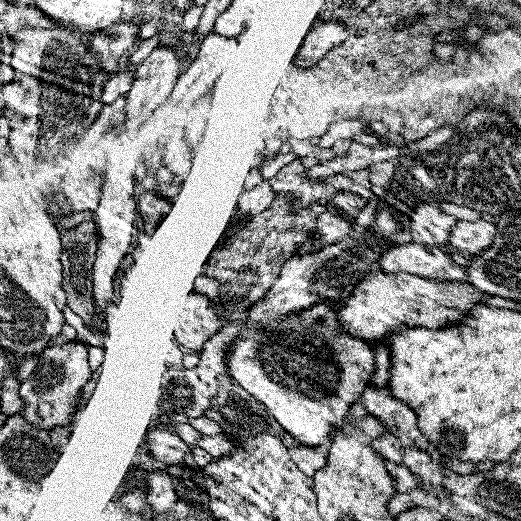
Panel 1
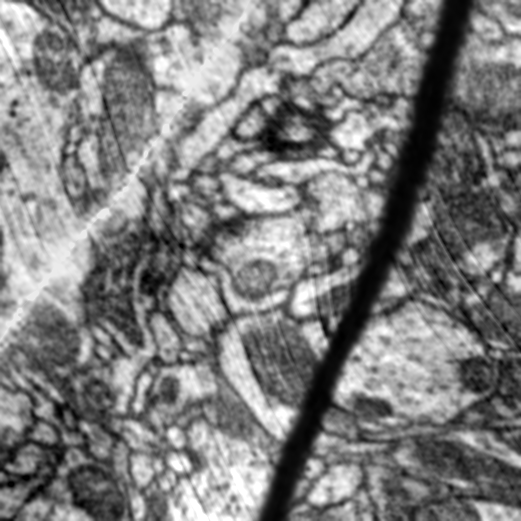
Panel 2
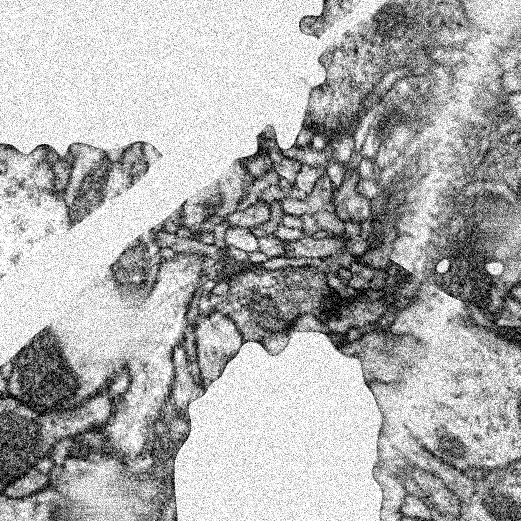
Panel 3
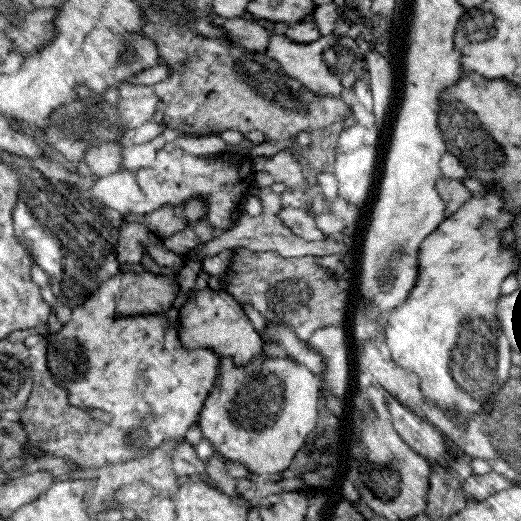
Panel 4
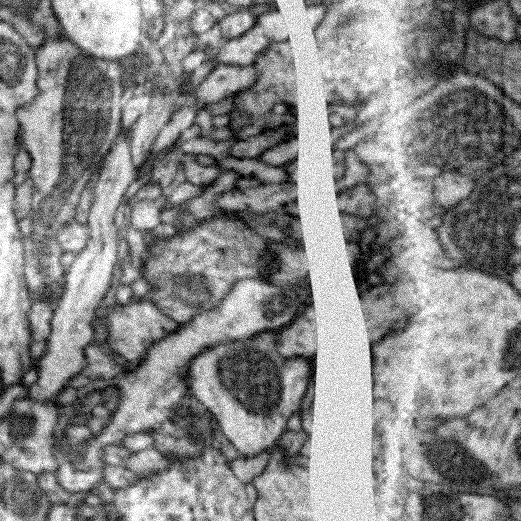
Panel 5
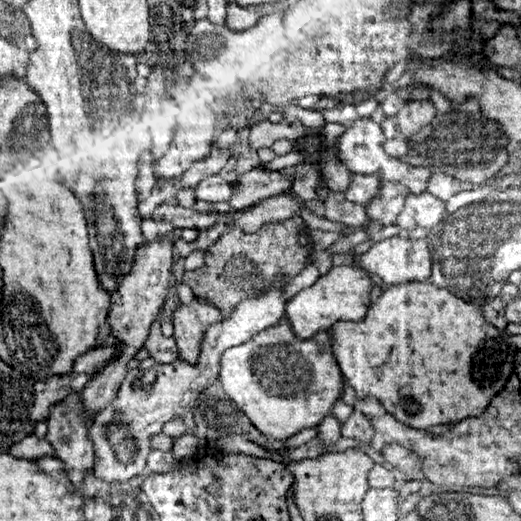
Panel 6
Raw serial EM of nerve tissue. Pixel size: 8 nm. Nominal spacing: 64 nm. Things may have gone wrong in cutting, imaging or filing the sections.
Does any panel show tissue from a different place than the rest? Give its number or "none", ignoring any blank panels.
none

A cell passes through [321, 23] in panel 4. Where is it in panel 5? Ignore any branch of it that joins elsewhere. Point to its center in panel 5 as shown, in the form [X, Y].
[202, 21]

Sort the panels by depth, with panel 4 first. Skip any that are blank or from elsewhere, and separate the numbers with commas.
4, 6, 3, 5, 1, 2

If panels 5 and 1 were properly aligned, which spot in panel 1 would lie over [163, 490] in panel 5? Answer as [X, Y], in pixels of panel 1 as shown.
[236, 475]

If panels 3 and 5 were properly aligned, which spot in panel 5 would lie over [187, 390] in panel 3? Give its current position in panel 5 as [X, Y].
[105, 367]

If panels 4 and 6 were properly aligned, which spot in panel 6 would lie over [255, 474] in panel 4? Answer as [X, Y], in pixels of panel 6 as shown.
[291, 440]

